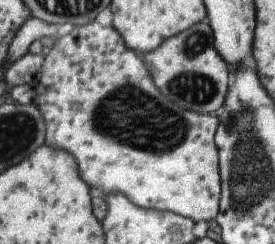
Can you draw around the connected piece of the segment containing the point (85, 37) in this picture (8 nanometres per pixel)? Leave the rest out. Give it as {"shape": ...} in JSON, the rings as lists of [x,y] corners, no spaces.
{"shape":[[[89,23],[89,25],[73,27],[70,33],[60,36],[53,42],[51,49],[43,58],[43,65],[36,75],[33,86],[36,91],[34,97],[34,105],[41,113],[44,123],[45,145],[49,147],[57,147],[67,151],[69,155],[73,155],[75,163],[77,163],[77,171],[81,175],[81,181],[87,183],[87,187],[91,189],[99,189],[101,193],[109,195],[109,193],[121,193],[125,195],[133,205],[149,210],[170,211],[191,221],[209,221],[215,219],[218,212],[218,199],[220,194],[220,177],[218,174],[218,155],[215,147],[214,135],[218,126],[218,117],[214,114],[191,113],[185,111],[181,107],[177,107],[175,103],[171,103],[169,99],[165,99],[165,95],[161,95],[157,91],[157,87],[153,85],[147,69],[143,67],[141,59],[137,59],[137,55],[129,49],[125,49],[121,37],[117,35],[115,29],[111,27],[101,27],[99,23]]]}

